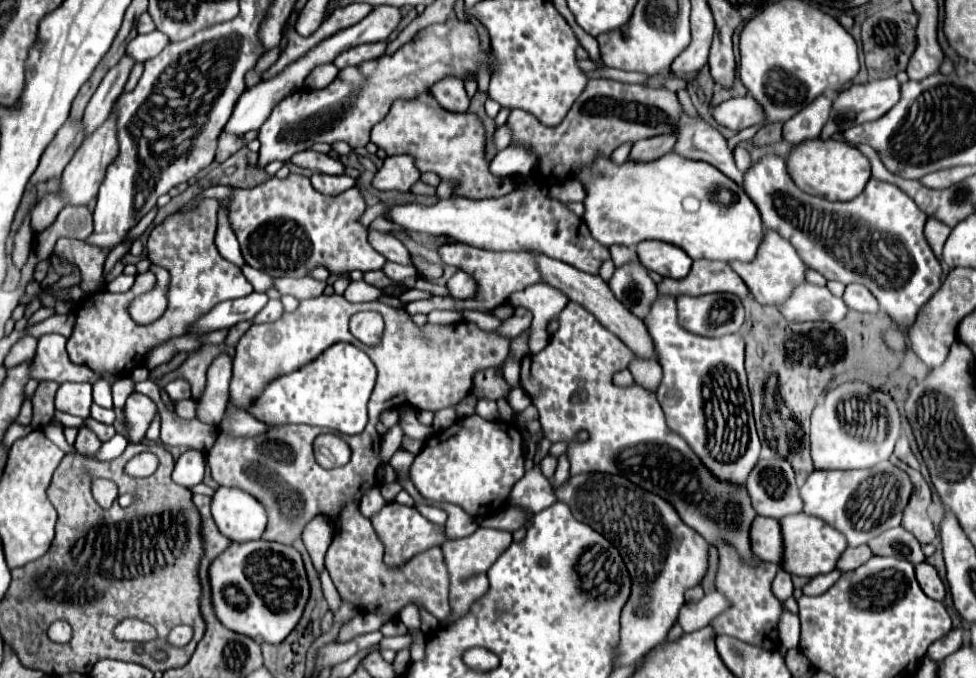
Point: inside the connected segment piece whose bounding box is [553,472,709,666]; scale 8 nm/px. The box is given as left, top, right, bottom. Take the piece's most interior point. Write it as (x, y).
(665, 557)

